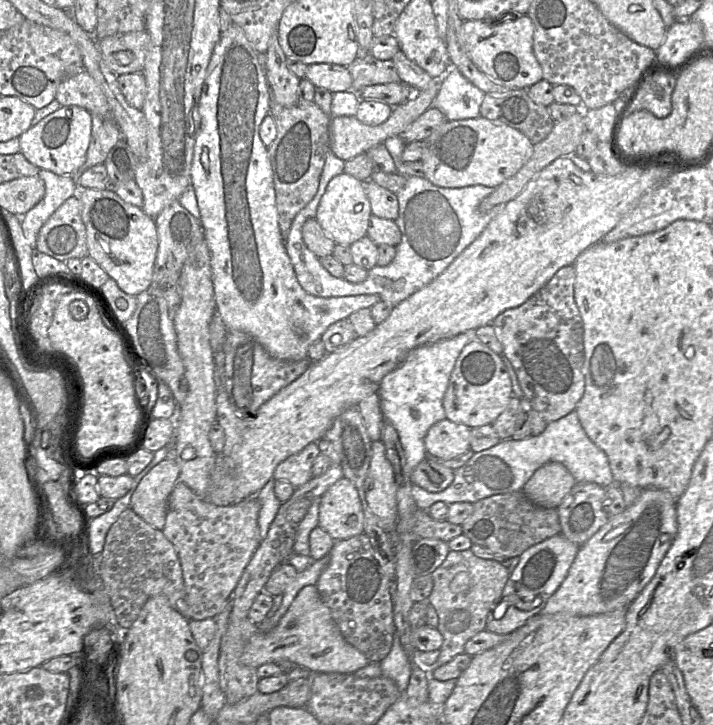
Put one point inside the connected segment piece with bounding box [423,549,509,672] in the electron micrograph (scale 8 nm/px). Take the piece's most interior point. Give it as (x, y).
(466, 588)

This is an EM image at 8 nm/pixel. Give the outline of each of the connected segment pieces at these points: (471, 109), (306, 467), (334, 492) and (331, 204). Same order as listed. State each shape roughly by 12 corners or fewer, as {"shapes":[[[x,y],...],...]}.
{"shapes":[[[451,67],[433,106],[447,121],[480,118],[485,93]],[[317,443],[281,462],[274,480],[298,488],[312,479]],[[345,477],[319,498],[318,526],[335,541],[364,533]],[[329,182],[315,219],[336,245],[368,236],[365,183]]]}

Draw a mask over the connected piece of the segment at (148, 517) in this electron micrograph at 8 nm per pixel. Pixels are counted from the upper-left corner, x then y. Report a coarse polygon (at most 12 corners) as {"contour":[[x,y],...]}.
{"contour":[[164,459],[139,482],[130,509],[162,531],[178,482],[175,459]]}

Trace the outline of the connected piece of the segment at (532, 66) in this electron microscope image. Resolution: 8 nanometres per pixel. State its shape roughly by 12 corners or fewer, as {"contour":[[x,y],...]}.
{"contour":[[528,15],[464,21],[465,50],[494,82],[543,79]]}

